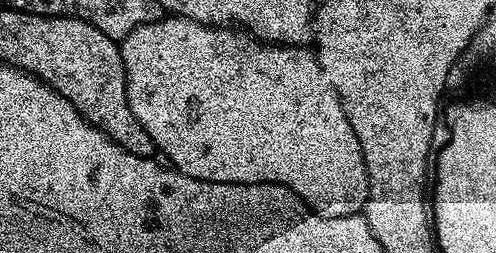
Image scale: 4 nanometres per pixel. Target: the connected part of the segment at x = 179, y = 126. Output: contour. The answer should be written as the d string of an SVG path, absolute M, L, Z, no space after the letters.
M161 17L152 23L144 23L131 31L125 39L119 40L119 45L124 62L126 97L130 101L130 109L134 109L134 117L142 121L142 129L150 133L152 147L159 154L161 151L165 155L163 158L175 170L181 171L186 177L211 183L277 183L290 188L307 207L317 211L322 217L350 217L363 212L368 204L368 174L364 154L358 137L342 109L342 101L334 85L330 85L330 77L326 77L320 60L316 58L315 50L307 46L289 47L283 43L269 43L240 29L213 27L204 21L179 17Z

